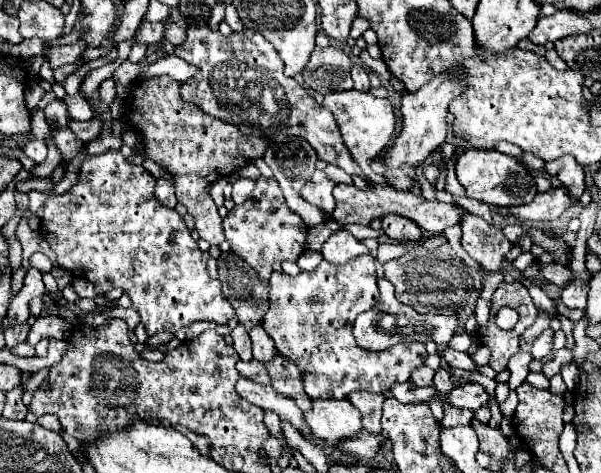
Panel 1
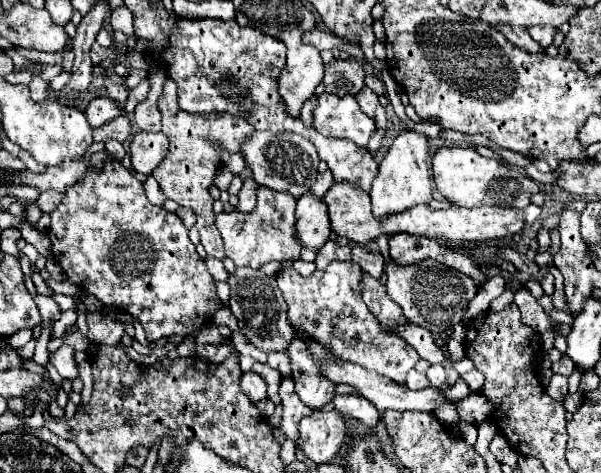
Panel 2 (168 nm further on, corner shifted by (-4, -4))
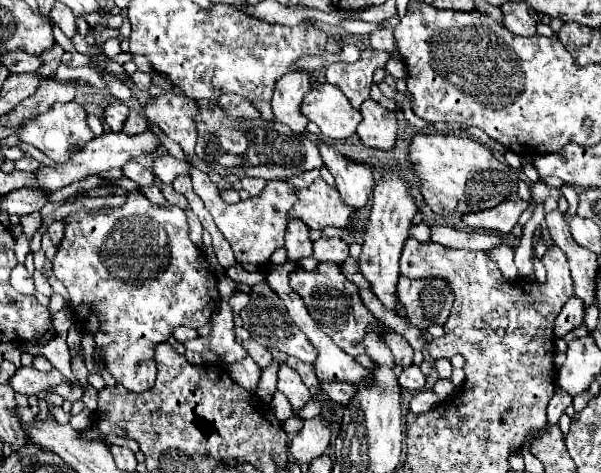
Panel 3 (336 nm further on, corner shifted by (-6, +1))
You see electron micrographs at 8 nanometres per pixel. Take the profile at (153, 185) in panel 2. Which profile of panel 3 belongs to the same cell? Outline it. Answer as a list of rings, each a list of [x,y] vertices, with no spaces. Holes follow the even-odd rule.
[[[132,161],[128,165],[122,167],[122,175],[136,181],[138,185],[154,185],[154,175],[150,169],[146,169],[144,165],[140,165],[138,161]]]

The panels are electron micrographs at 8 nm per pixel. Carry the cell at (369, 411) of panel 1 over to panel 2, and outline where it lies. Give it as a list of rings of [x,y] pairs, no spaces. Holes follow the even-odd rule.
[[[334,396],[334,406],[346,418],[356,418],[368,428],[376,428],[380,422],[380,412],[362,396]]]

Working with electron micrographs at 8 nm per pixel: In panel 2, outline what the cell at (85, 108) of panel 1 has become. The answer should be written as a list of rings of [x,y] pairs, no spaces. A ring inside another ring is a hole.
[[[94,98],[94,100],[86,106],[84,114],[86,114],[86,118],[88,118],[88,124],[90,124],[92,128],[98,128],[98,126],[114,120],[116,116],[120,116],[120,108],[118,108],[118,104],[116,104],[114,100],[110,100],[110,98]]]

